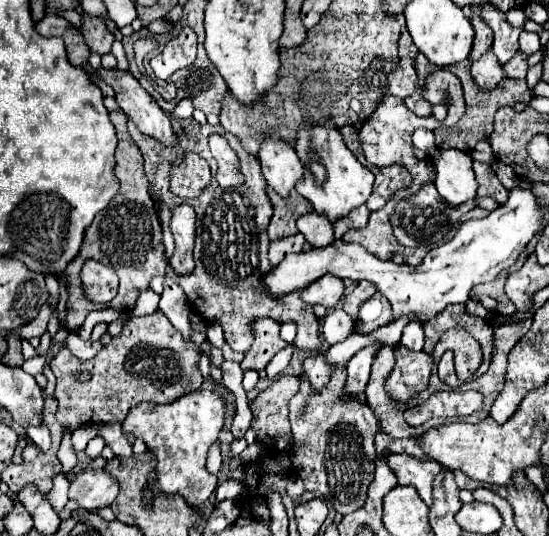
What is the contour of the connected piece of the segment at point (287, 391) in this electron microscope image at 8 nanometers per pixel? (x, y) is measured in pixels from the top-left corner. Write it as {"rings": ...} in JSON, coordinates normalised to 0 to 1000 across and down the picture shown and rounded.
{"rings":[[[515,700],[508,711],[501,711],[454,752],[454,763],[461,771],[457,800],[483,834],[501,841],[523,841],[530,834],[534,819],[523,778],[523,756],[526,744],[541,737],[541,729],[545,703]]]}

